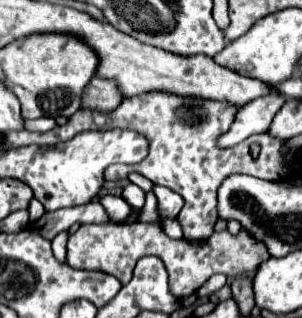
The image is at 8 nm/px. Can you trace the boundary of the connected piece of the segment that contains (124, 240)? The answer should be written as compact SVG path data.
M162 220L144 224L144 222L134 222L132 226L126 224L106 224L106 226L94 226L86 224L80 226L78 232L74 232L68 240L68 264L72 268L82 268L82 270L102 270L112 276L116 276L122 284L128 284L134 272L136 262L142 256L158 256L162 258L166 270L170 272L170 292L174 298L182 300L194 292L214 274L224 274L230 278L236 276L254 276L260 268L262 262L270 258L270 252L264 242L256 240L248 230L240 228L240 232L234 236L230 230L214 232L202 246L194 246L190 242L182 240L172 240L166 236L162 228Z

